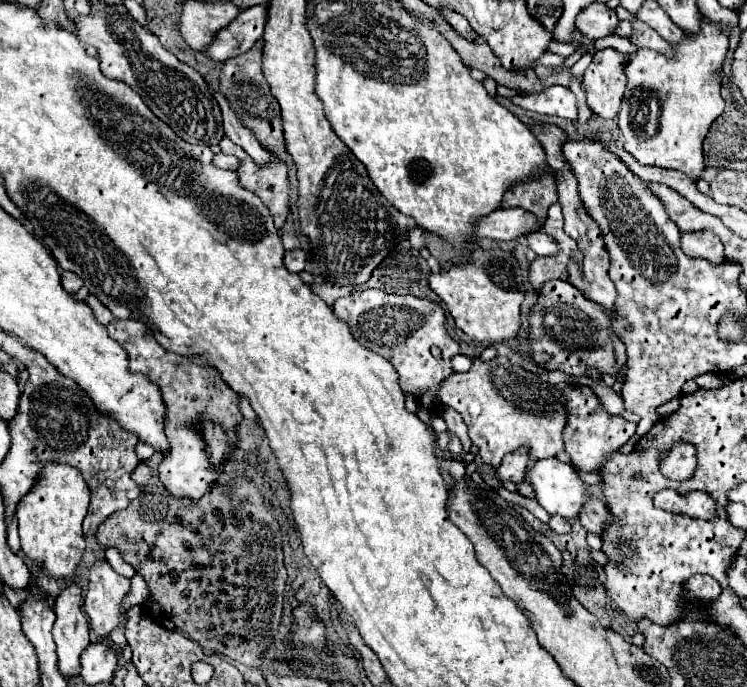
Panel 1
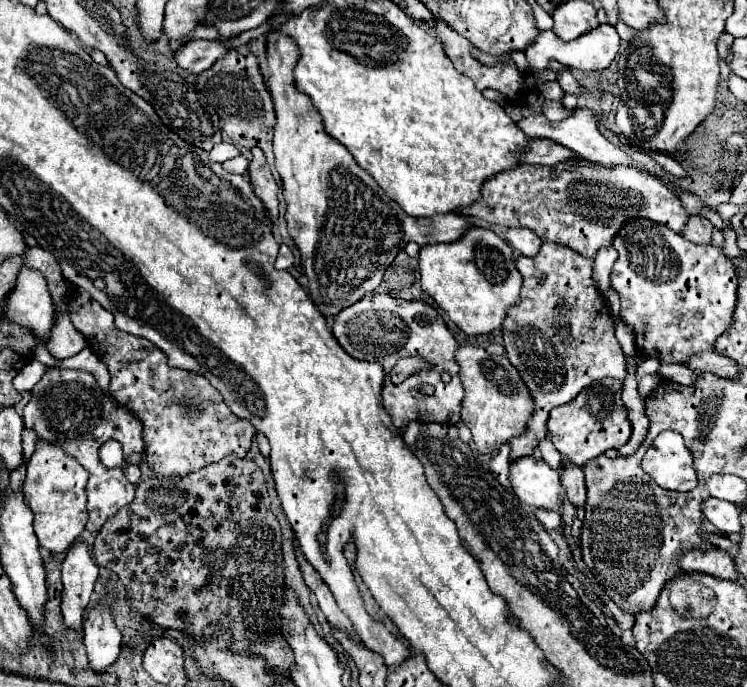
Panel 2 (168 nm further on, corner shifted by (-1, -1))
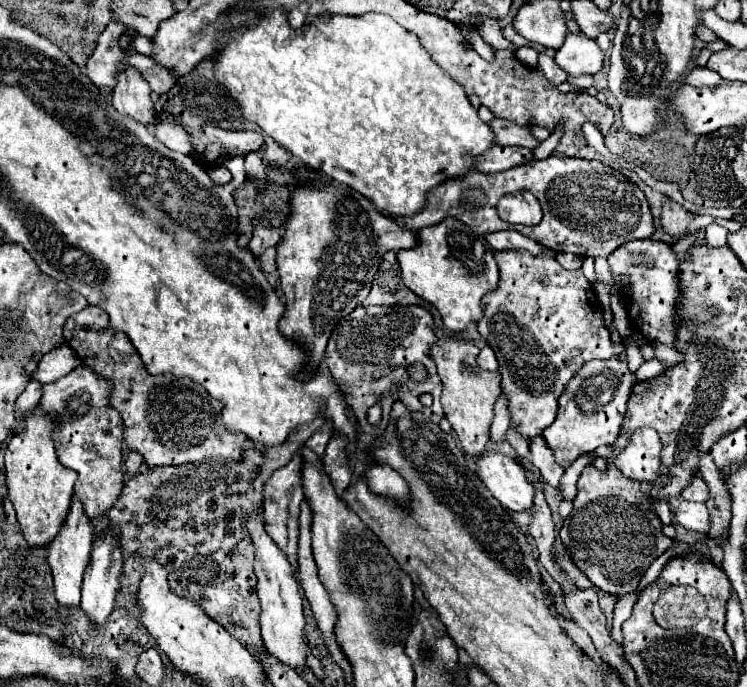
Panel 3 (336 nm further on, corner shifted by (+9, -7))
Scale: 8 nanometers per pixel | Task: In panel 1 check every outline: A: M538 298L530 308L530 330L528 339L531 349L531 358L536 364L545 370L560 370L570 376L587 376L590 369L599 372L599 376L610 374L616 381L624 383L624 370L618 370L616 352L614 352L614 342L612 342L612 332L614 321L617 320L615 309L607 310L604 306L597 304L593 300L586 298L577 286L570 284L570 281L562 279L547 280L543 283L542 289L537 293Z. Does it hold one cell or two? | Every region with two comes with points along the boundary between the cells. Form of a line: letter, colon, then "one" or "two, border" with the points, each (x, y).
A: one

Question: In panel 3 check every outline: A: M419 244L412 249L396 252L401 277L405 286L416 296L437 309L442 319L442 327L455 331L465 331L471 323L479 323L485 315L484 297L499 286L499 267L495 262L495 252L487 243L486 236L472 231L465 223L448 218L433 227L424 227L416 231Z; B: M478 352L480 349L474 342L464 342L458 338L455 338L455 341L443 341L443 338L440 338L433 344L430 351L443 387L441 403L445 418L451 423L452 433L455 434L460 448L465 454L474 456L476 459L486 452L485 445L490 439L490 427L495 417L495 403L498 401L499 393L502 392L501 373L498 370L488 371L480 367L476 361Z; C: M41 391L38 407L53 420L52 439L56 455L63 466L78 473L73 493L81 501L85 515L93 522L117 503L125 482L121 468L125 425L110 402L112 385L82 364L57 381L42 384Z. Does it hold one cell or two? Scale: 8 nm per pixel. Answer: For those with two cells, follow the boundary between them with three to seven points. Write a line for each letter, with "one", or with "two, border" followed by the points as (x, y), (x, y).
A: one
B: one
C: one

